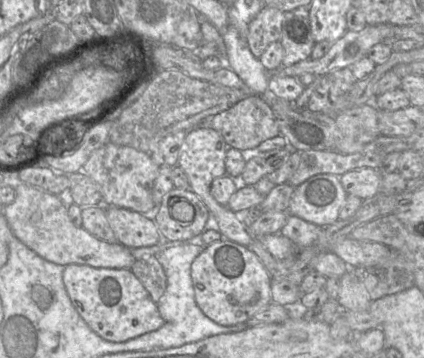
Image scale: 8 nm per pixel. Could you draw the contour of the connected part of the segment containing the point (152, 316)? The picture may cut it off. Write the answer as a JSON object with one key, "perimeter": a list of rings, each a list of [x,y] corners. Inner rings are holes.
{"perimeter":[[[69,264],[64,267],[63,283],[69,298],[92,331],[109,342],[126,342],[163,326],[157,303],[130,269],[96,268],[89,265]]]}

